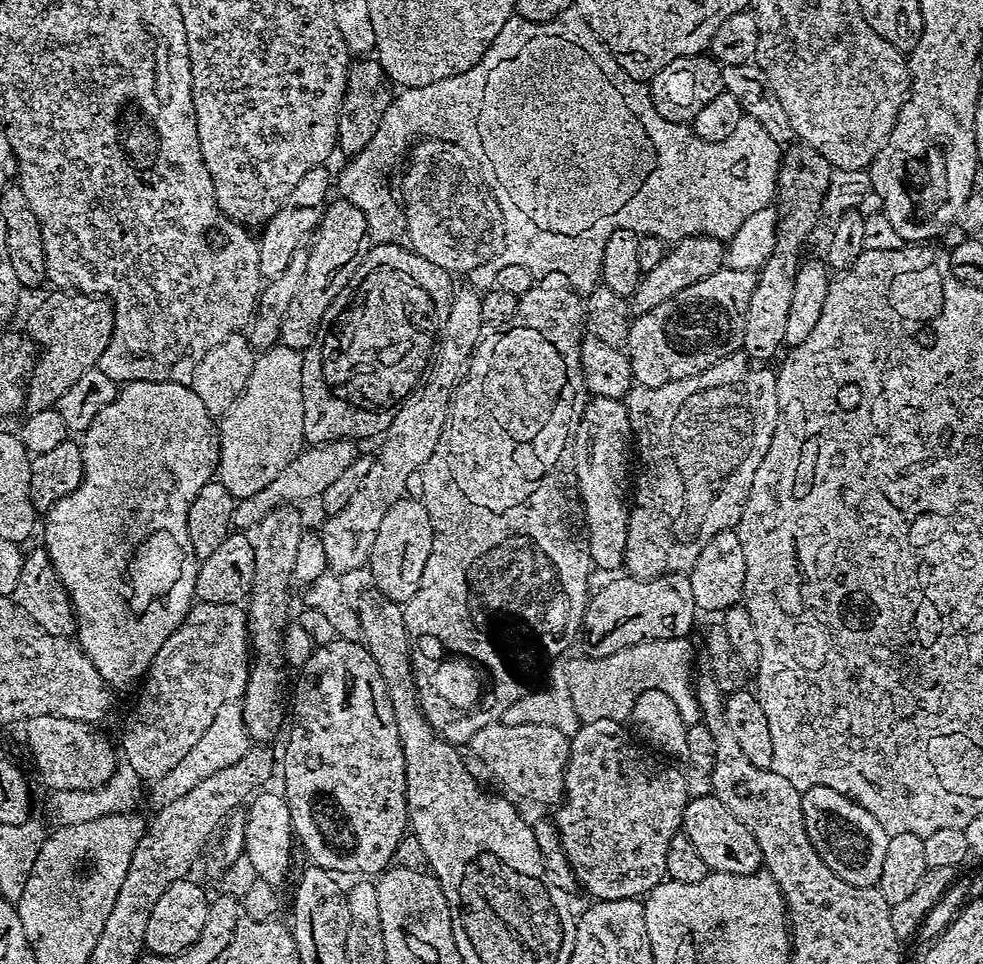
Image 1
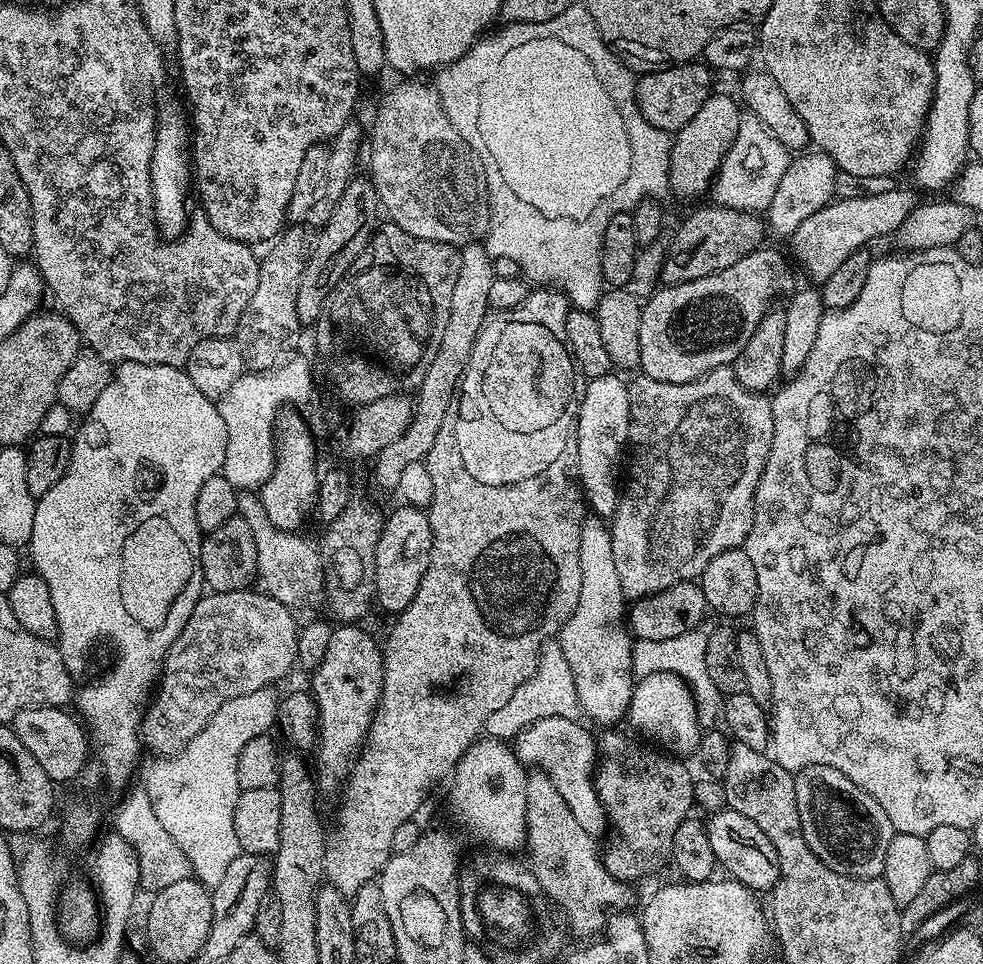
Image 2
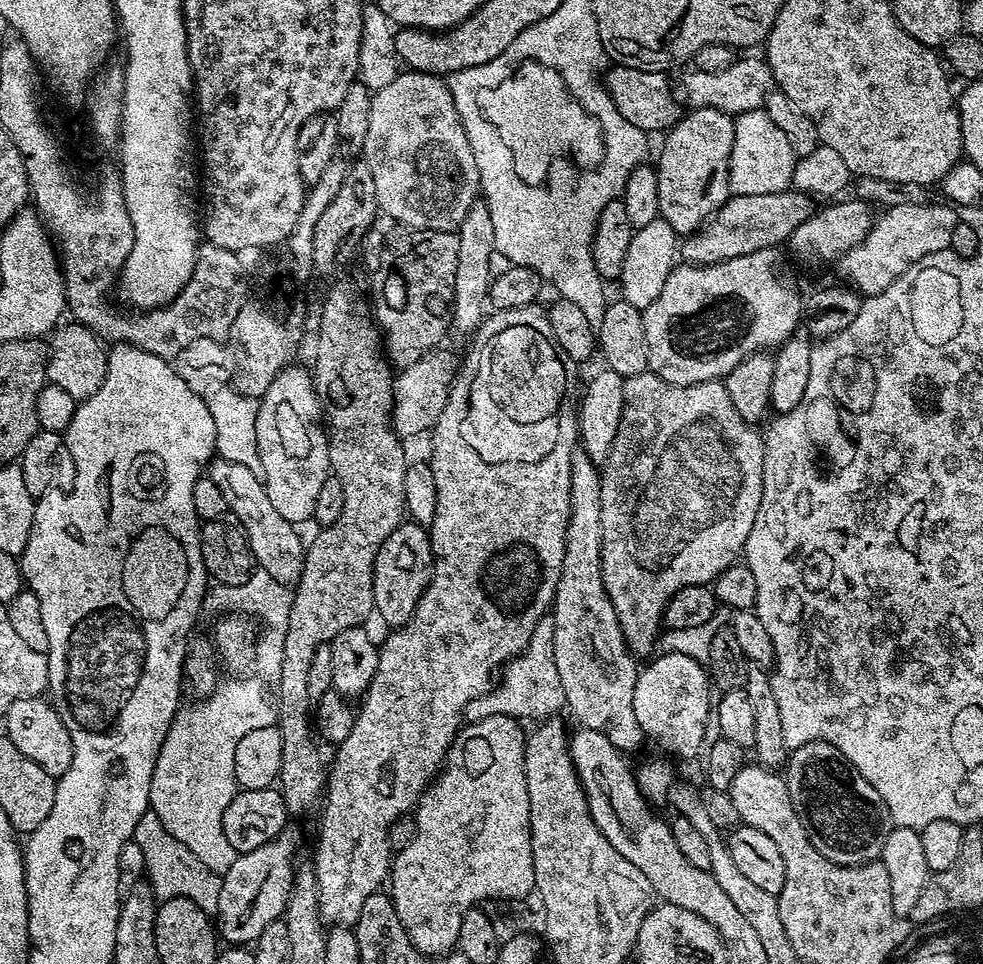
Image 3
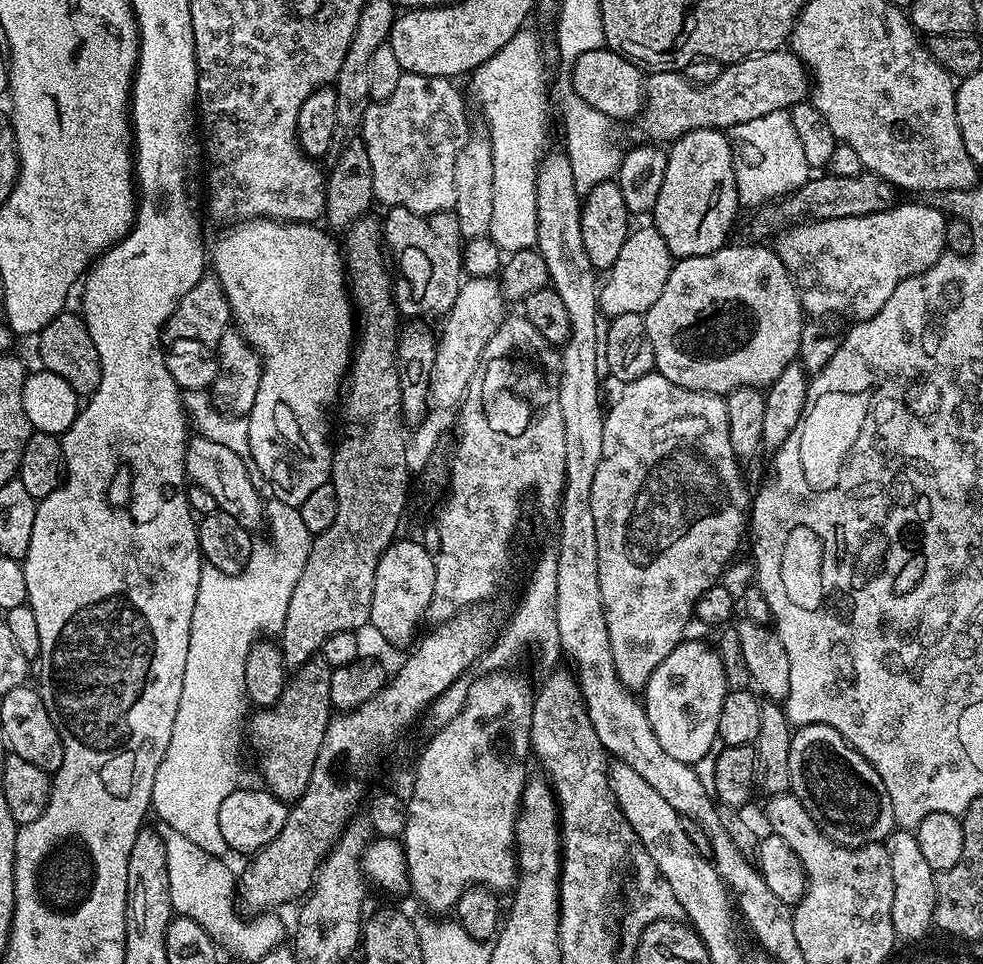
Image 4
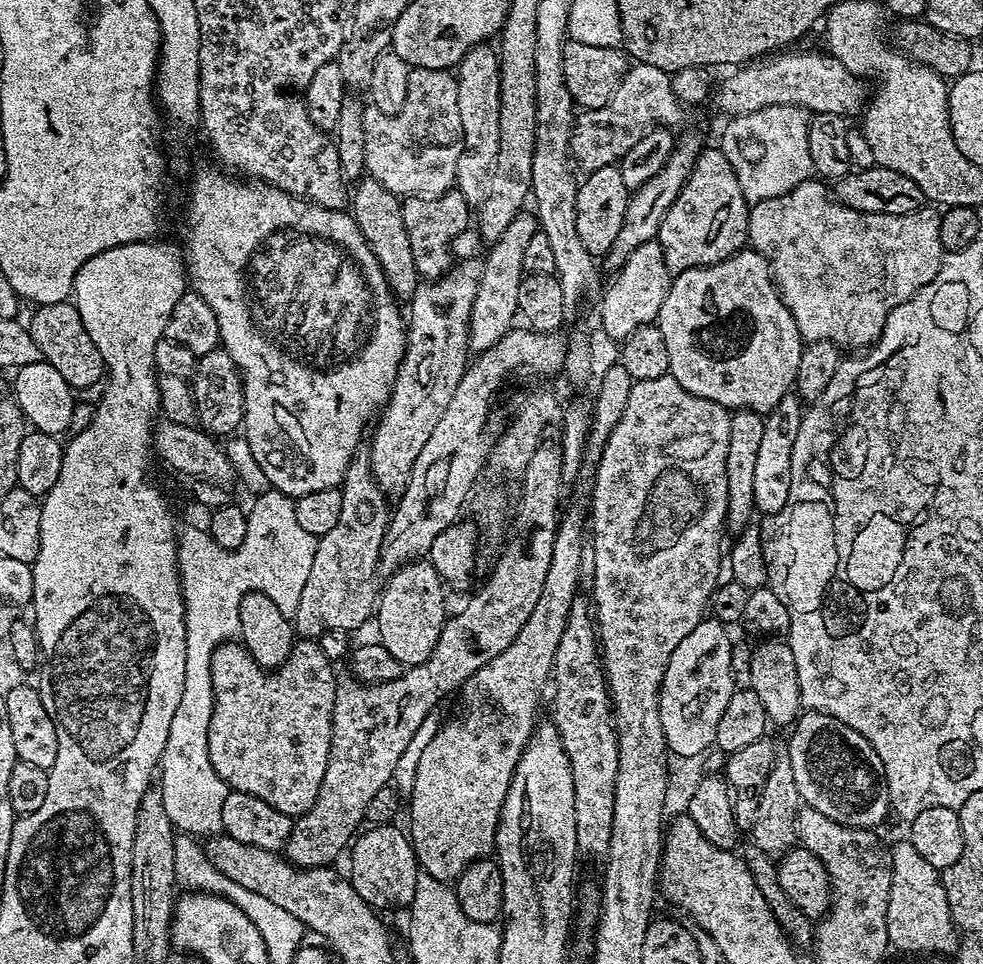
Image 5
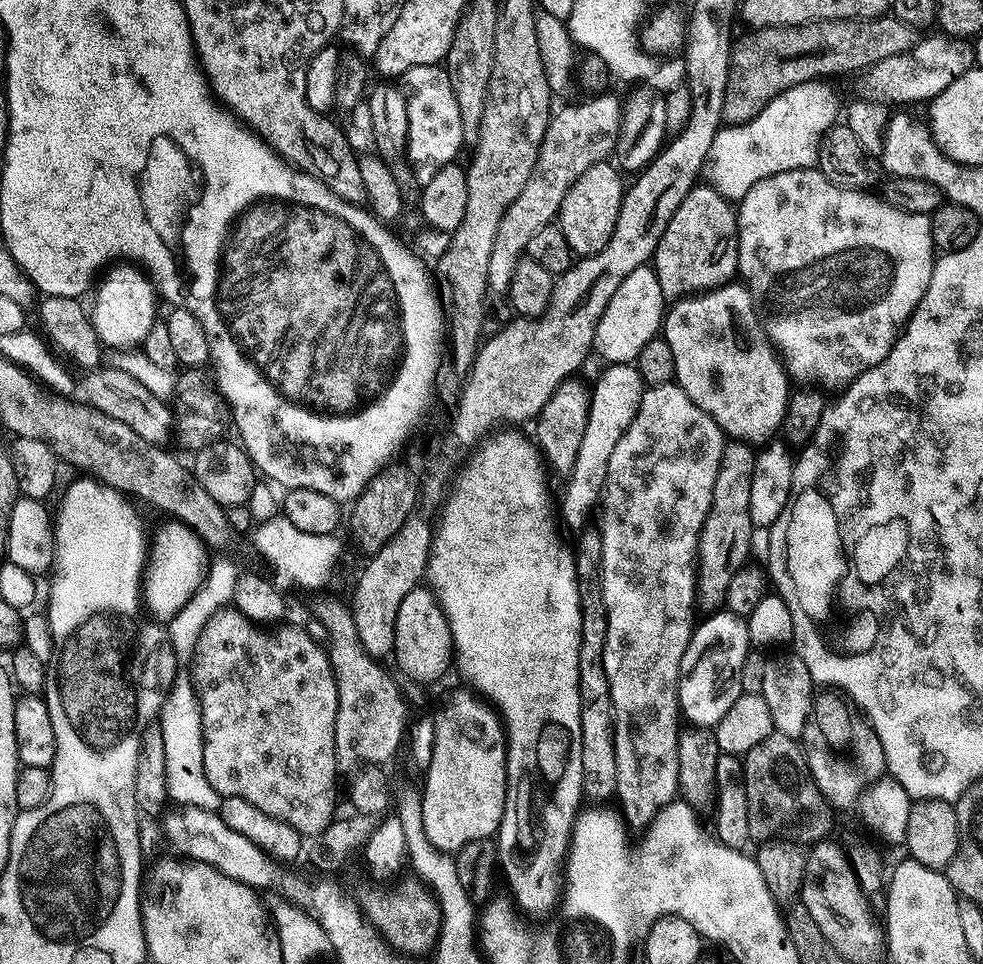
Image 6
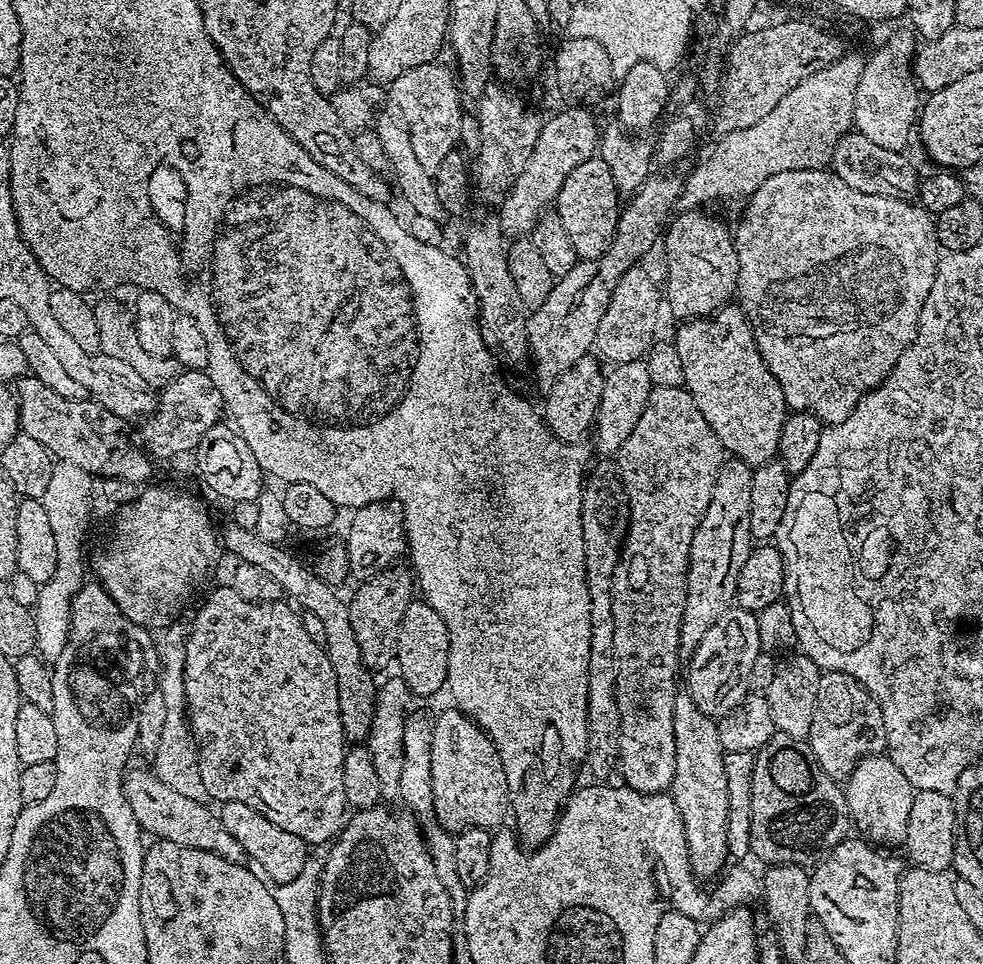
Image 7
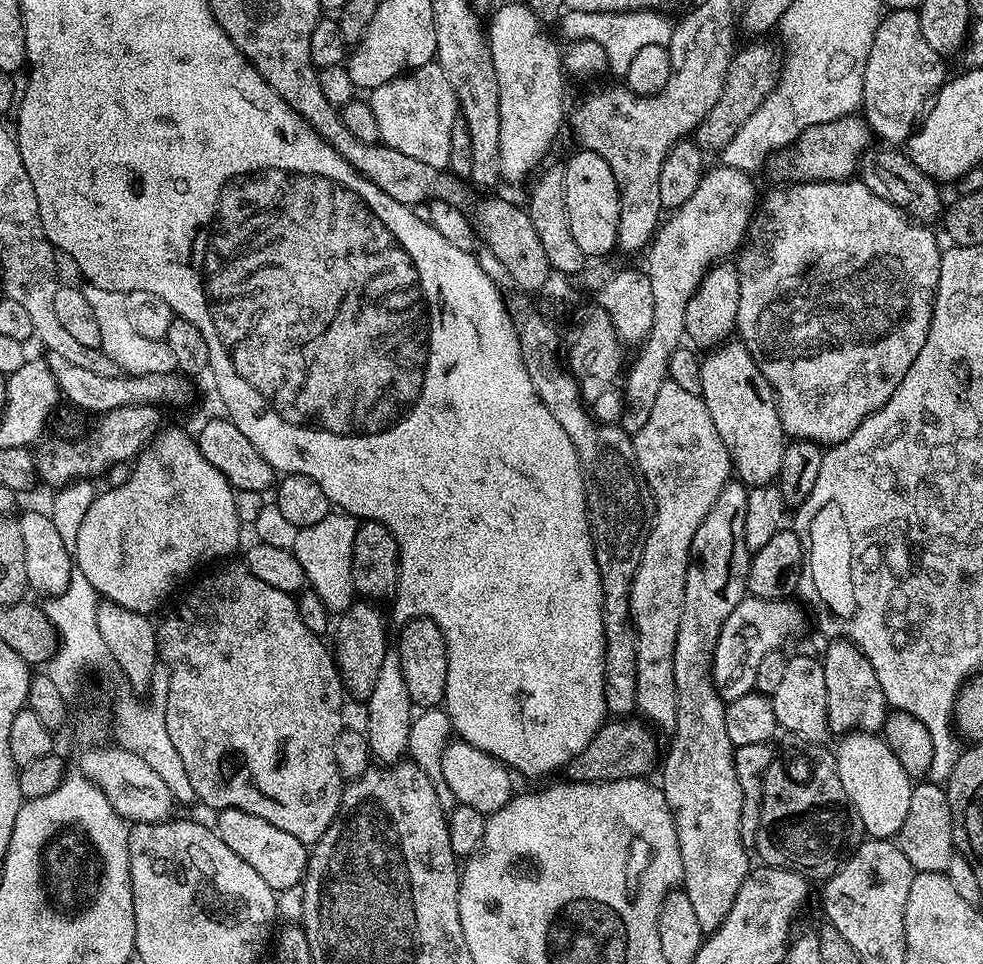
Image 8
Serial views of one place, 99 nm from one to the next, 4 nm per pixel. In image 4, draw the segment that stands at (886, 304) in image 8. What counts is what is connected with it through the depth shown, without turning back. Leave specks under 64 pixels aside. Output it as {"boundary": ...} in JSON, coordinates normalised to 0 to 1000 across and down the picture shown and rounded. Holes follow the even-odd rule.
{"boundary":[[[913,210],[905,218],[897,218],[889,222],[881,222],[880,224],[870,224],[869,226],[844,226],[843,228],[824,228],[817,232],[805,233],[792,242],[787,249],[787,259],[791,263],[791,268],[796,268],[796,272],[800,276],[800,280],[810,293],[810,299],[814,303],[814,315],[818,318],[819,325],[823,329],[833,330],[836,328],[849,328],[851,330],[864,330],[874,334],[883,332],[889,326],[893,326],[893,322],[897,322],[897,317],[901,317],[901,312],[904,311],[905,305],[909,305],[909,301],[922,288],[938,284],[942,279],[950,277],[956,270],[956,267],[961,265],[962,258],[960,255],[960,244],[962,243],[962,234],[964,228],[959,220],[953,217],[948,217],[944,213],[937,210],[931,212],[920,212]]]}

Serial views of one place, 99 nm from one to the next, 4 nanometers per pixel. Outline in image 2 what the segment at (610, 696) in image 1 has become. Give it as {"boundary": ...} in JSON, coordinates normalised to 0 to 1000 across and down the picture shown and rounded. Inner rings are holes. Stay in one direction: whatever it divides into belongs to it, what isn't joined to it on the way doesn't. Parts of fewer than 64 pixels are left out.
{"boundary":[[[718,641],[706,654],[698,658],[690,658],[690,662],[647,664],[643,670],[643,696],[648,702],[681,697],[700,709],[708,729],[708,744],[713,756],[716,757],[727,756],[734,743],[734,719],[730,716],[730,712],[726,712],[726,703],[722,703],[722,695],[718,695],[718,666],[725,650],[725,644]]]}

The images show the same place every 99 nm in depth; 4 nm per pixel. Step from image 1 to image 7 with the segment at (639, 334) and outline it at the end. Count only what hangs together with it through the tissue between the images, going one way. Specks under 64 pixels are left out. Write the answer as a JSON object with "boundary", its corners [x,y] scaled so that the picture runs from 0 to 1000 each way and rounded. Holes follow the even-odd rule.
{"boundary":[[[738,317],[715,330],[704,330],[688,344],[686,356],[694,371],[698,396],[696,401],[706,413],[714,434],[722,438],[738,470],[766,483],[780,481],[793,468],[796,442],[800,430],[798,410],[793,397],[783,388],[779,376],[769,358],[763,334],[752,317]]]}

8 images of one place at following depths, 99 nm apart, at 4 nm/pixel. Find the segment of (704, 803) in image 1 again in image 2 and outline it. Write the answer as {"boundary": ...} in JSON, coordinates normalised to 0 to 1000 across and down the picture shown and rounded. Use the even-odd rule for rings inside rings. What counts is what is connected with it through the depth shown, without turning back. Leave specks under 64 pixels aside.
{"boundary":[[[740,836],[730,842],[723,843],[719,850],[720,868],[722,878],[726,881],[729,897],[736,904],[738,900],[741,904],[738,906],[744,912],[759,918],[766,925],[784,926],[785,922],[789,920],[793,904],[791,902],[791,886],[787,882],[783,869],[779,869],[779,865],[775,865],[775,861],[771,861],[768,853],[763,853],[763,849],[759,849],[759,844],[751,844],[751,840]]]}

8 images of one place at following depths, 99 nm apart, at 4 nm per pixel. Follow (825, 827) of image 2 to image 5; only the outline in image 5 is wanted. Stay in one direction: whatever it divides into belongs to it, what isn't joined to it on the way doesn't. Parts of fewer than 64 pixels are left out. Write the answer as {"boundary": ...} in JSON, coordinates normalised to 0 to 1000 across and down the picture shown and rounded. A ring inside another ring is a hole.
{"boundary":[[[815,738],[805,759],[800,782],[804,786],[804,795],[808,795],[808,811],[812,811],[815,831],[821,837],[832,840],[832,844],[840,844],[840,849],[862,859],[894,860],[894,855],[905,845],[905,831],[899,812],[897,786],[889,782],[889,774],[885,774],[873,757],[839,739]]]}

